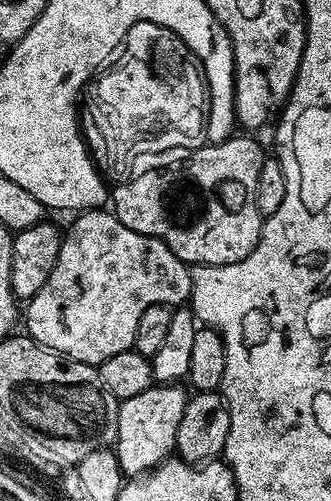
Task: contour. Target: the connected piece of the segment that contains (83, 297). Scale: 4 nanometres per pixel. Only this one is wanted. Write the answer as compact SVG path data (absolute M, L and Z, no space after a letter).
M88 209L80 214L75 216L77 219L72 228L63 232L58 261L54 261L46 285L38 289L33 299L27 300L26 331L35 343L57 351L67 359L99 365L114 357L114 353L132 350L138 317L142 317L150 305L157 303L175 309L187 304L192 298L192 282L189 264L182 262L160 239L126 229L126 225L122 225L122 221L118 221L108 209Z

